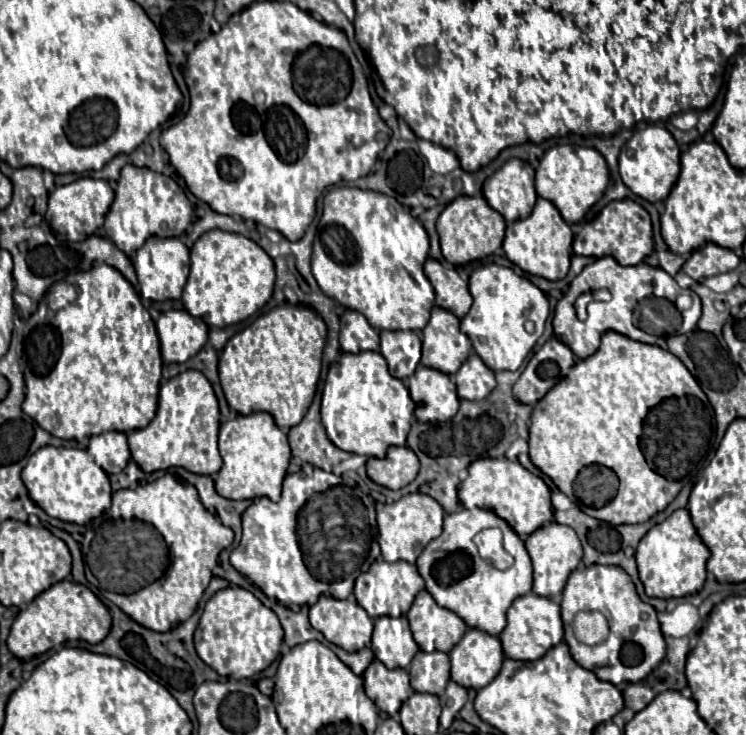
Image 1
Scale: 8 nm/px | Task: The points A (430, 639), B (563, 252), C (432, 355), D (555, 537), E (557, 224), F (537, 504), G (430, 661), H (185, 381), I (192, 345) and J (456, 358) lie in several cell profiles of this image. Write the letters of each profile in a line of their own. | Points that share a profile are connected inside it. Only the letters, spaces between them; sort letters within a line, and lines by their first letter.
A
B E
C J
D
F
G
H
I

